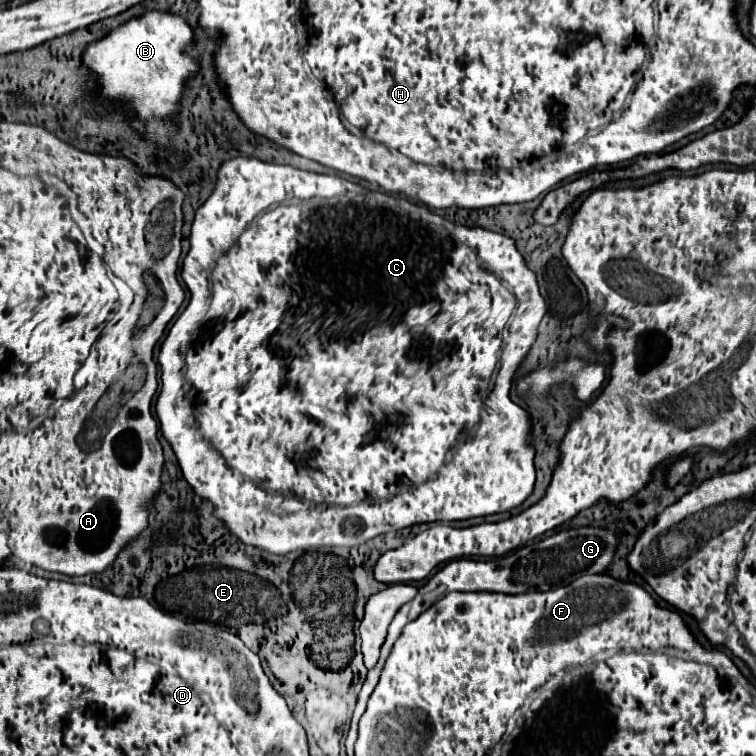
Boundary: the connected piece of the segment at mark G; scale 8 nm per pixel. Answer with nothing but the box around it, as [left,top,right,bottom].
[357,527,617,703]

